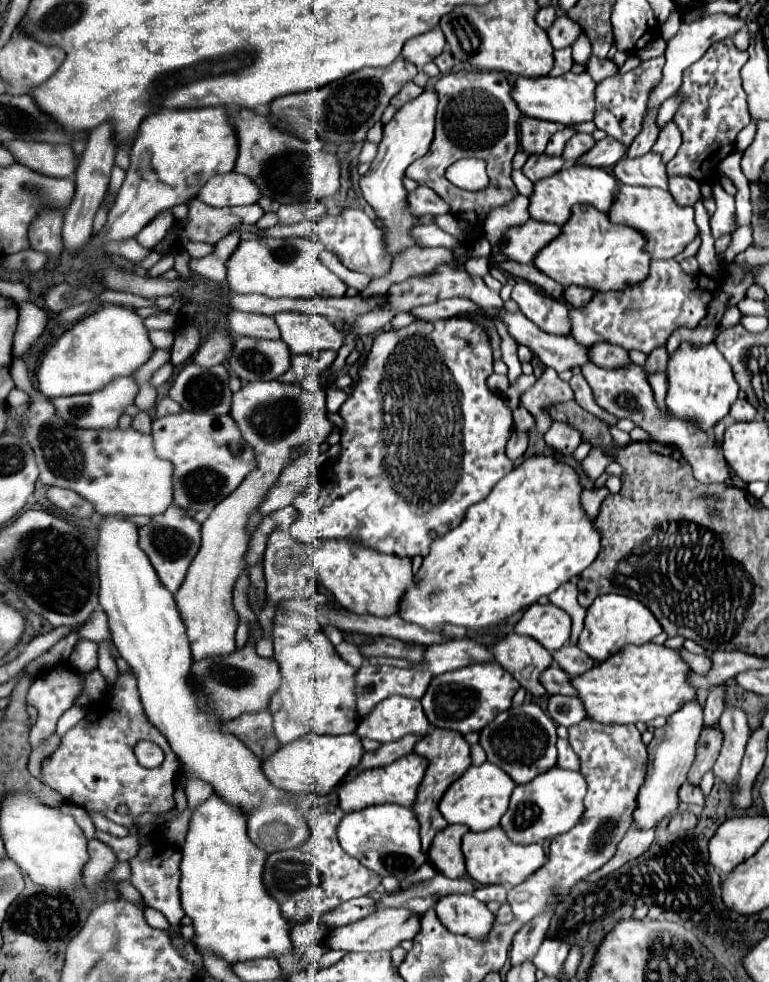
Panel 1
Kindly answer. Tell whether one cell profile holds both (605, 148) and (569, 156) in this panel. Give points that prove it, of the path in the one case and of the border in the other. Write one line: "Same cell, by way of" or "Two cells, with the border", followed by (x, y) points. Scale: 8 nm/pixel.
Two cells, with the border (577, 164), (577, 160), (580, 157), (582, 157), (584, 153), (587, 153), (594, 146), (594, 143), (596, 143), (596, 141)

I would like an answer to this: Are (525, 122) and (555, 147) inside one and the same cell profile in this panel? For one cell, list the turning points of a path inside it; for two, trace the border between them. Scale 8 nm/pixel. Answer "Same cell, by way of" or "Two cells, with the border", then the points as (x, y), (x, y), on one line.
Two cells, with the border (544, 153), (548, 141), (552, 138), (552, 135), (555, 135), (556, 131), (561, 131), (565, 126)

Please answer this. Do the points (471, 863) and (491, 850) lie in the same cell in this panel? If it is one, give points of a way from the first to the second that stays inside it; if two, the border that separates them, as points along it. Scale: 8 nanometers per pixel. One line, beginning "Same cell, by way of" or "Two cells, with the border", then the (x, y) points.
Same cell, by way of (487, 858)

